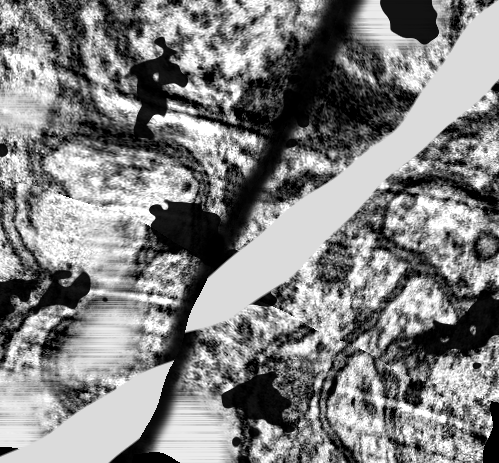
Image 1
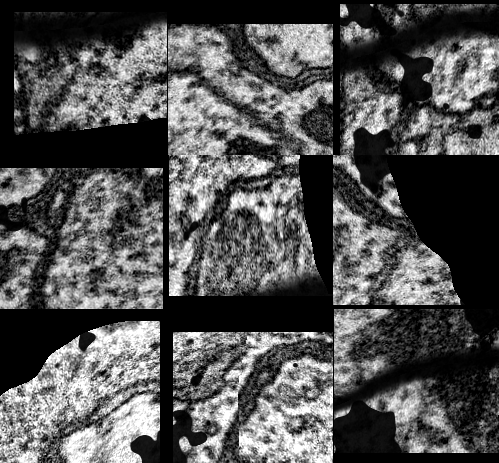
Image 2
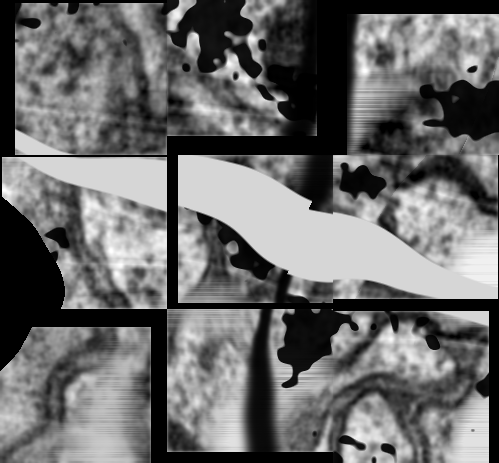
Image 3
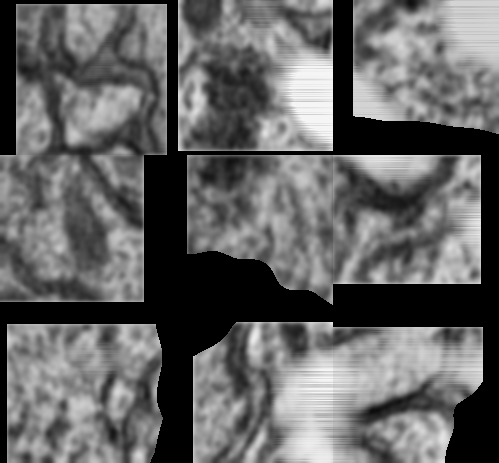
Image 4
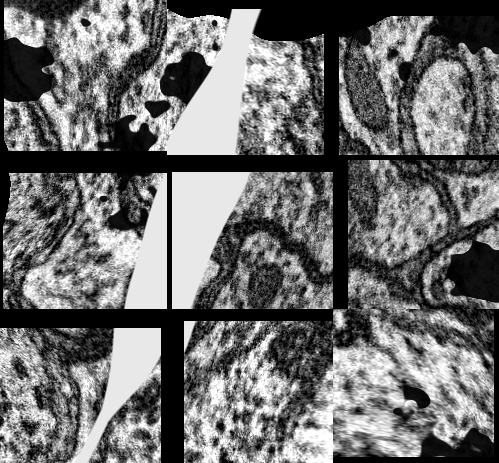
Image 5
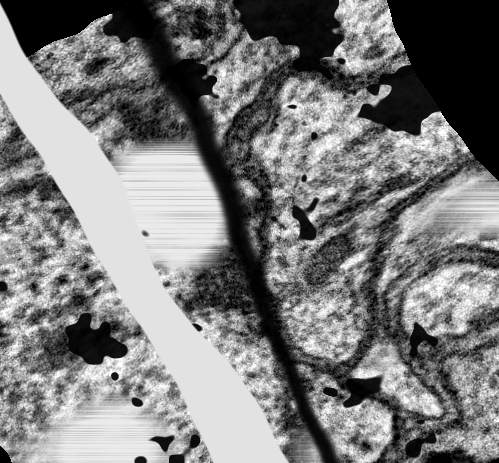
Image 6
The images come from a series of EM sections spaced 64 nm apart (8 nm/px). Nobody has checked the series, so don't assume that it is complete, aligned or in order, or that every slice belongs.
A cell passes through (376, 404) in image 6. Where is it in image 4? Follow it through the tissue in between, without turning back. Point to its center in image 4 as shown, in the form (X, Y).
(370, 369)

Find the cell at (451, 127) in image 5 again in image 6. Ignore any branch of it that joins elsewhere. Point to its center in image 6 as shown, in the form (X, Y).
(450, 297)

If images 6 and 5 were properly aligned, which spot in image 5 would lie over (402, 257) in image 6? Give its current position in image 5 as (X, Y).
(384, 138)

